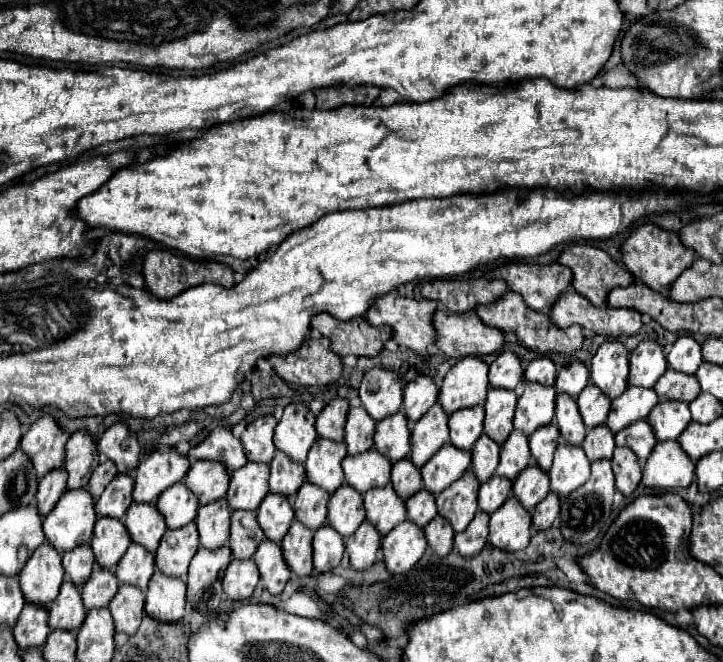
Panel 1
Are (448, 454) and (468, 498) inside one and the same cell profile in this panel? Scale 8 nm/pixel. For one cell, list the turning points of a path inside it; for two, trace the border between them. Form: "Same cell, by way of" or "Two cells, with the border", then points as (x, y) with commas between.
Two cells, with the border (435, 495), (438, 495), (440, 494), (440, 492), (442, 492), (442, 490), (449, 488), (454, 482), (456, 482), (456, 480), (459, 480), (470, 468)

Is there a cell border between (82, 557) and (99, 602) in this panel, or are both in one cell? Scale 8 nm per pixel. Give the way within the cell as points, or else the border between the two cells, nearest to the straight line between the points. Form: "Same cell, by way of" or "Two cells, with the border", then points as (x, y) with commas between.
Two cells, with the border (80, 590), (90, 579), (96, 564)

